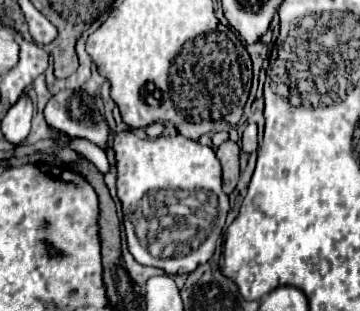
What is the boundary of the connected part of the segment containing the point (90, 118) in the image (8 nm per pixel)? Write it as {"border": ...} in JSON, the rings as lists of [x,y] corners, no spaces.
{"border":[[[58,91],[46,103],[44,117],[48,125],[68,133],[70,137],[84,137],[102,149],[108,143],[108,125],[88,93],[84,99],[82,91]]]}

